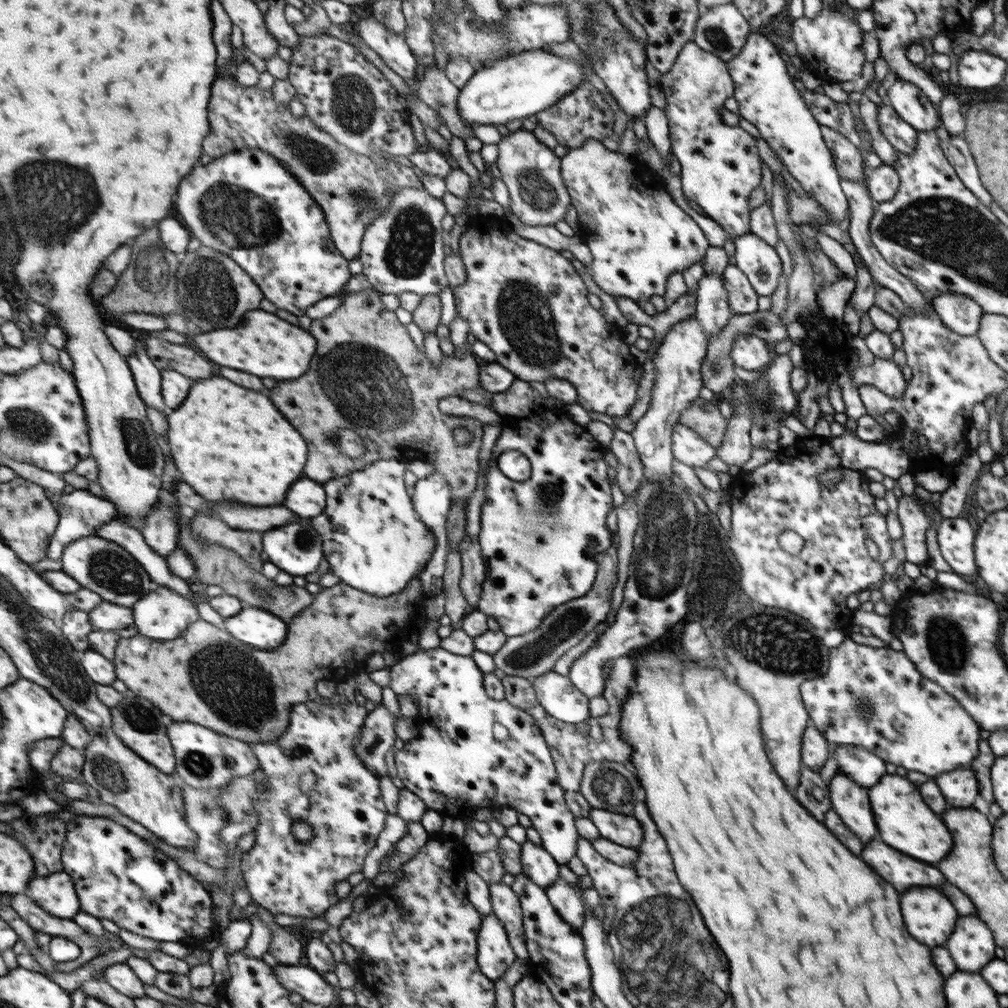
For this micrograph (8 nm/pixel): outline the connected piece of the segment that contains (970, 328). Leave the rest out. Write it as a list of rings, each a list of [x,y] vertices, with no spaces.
[[[941,294],[933,297],[932,310],[951,332],[973,336],[979,331],[983,312],[979,305],[961,294]]]

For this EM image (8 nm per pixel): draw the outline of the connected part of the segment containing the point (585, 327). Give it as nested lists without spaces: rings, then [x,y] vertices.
[[[487,222],[478,228],[467,227],[458,239],[458,251],[465,270],[465,282],[459,287],[451,288],[451,296],[453,296],[453,302],[455,302],[456,314],[466,322],[468,334],[471,334],[476,340],[481,341],[493,352],[495,355],[493,362],[503,365],[520,381],[543,383],[548,378],[566,380],[576,390],[576,404],[583,409],[612,417],[627,416],[629,411],[632,410],[633,404],[636,403],[636,390],[638,386],[635,385],[635,380],[633,379],[633,370],[641,366],[641,364],[629,353],[627,344],[623,340],[619,340],[619,332],[615,330],[615,326],[613,324],[605,324],[603,316],[599,314],[599,310],[595,310],[595,308],[591,308],[587,304],[587,300],[585,300],[585,294],[587,294],[585,284],[577,276],[573,266],[561,254],[557,254],[557,250],[551,250],[532,240],[518,237],[512,230],[507,231],[506,226],[505,229],[501,229],[494,222]]]

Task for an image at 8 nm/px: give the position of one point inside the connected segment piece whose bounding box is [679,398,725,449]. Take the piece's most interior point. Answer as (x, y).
(702, 417)

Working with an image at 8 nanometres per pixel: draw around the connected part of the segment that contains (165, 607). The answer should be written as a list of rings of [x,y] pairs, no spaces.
[[[166,586],[143,596],[132,609],[138,632],[153,640],[175,640],[200,619],[193,601]]]

